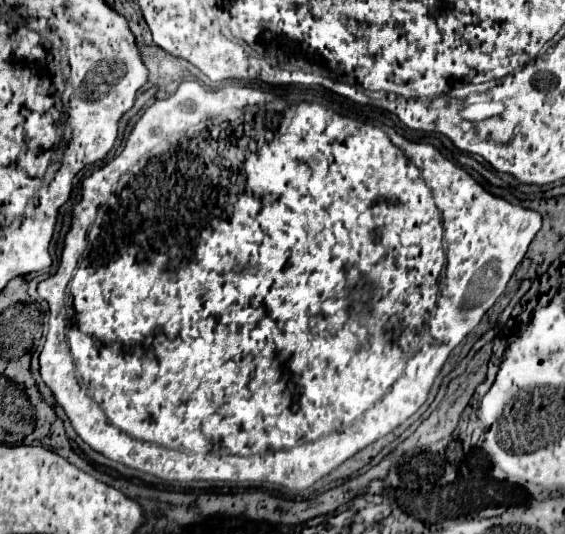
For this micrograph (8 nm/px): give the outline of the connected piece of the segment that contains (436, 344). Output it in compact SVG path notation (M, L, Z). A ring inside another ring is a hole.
M184 80L172 96L148 106L132 126L120 156L84 178L81 187L82 198L72 210L72 224L64 238L60 266L56 274L38 282L36 288L40 298L50 306L50 328L39 356L41 378L52 390L56 402L64 408L78 436L96 452L128 468L162 480L180 482L270 482L290 490L306 490L348 458L390 434L424 404L446 358L456 344L474 330L486 310L504 292L508 280L542 226L540 212L510 204L508 200L490 194L461 166L446 160L432 144L411 141L371 118L342 116L316 102L286 102L284 96L262 92L256 86L206 90L194 80ZM332 136L340 136L340 142L332 142Z

